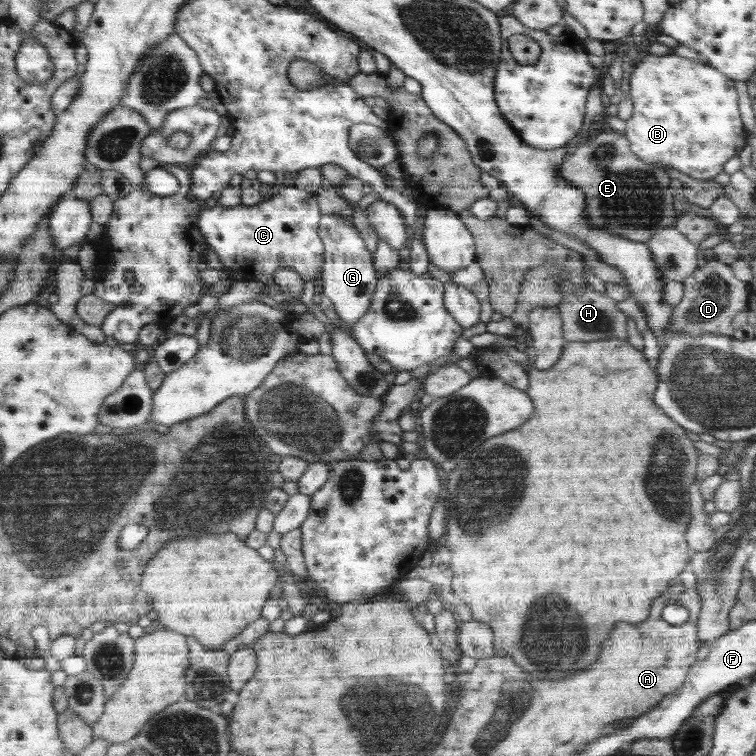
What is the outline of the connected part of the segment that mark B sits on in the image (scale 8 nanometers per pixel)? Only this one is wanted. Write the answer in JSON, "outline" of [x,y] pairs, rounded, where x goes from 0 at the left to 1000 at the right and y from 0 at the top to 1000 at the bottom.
{"outline":[[[886,71],[854,73],[839,90],[833,102],[837,149],[828,160],[827,179],[835,187],[836,202],[852,216],[886,221],[921,238],[939,239],[955,229],[966,209],[984,196],[987,175],[979,159],[978,127],[971,106],[921,78]]]}

